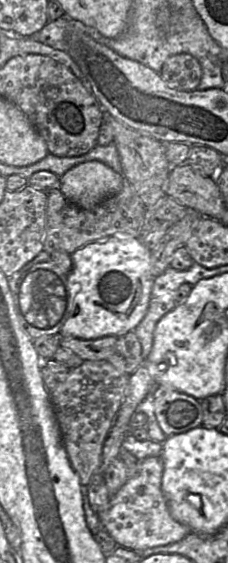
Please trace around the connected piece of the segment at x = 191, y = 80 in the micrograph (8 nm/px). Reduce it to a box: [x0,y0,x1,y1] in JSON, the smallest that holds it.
[159,53,202,91]

